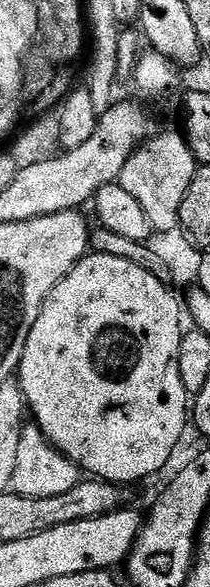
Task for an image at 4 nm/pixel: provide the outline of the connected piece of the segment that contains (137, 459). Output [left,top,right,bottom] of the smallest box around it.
[19,252,191,487]

